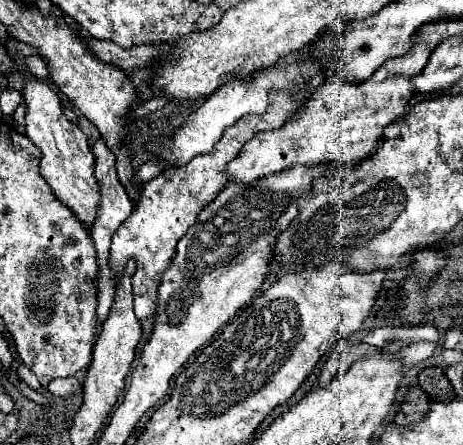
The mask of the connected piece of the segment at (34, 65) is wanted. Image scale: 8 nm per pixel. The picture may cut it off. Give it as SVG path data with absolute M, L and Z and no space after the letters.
M27 57L27 69L41 79L49 77L49 61L43 57Z

